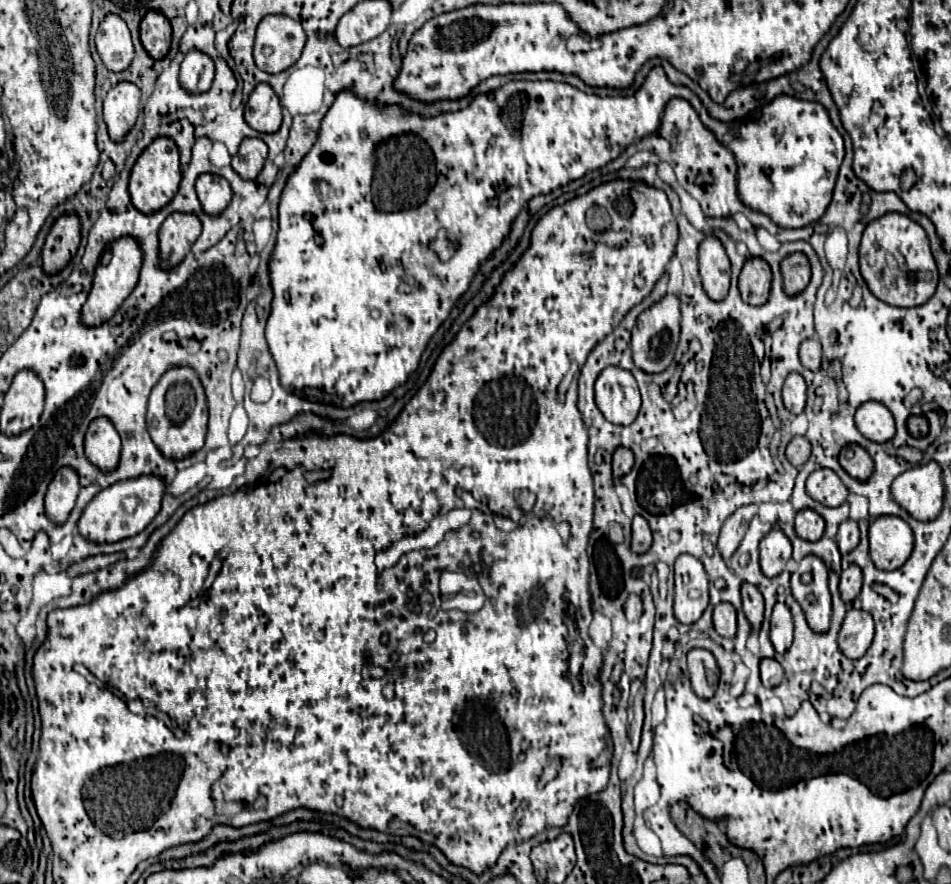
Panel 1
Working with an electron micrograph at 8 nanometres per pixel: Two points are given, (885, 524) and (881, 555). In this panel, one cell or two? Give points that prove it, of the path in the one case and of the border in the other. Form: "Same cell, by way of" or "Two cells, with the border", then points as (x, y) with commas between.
Same cell, by way of (882, 554)

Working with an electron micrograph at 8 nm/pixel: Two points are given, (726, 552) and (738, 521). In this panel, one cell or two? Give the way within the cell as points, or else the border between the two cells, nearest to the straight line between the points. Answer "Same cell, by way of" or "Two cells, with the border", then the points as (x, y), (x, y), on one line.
Same cell, by way of (728, 535)

